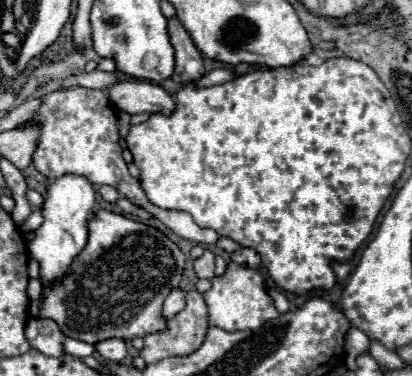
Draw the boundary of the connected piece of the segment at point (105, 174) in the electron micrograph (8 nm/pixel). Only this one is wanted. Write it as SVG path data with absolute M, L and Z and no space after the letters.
M73 86L67 90L45 92L45 94L41 94L39 110L29 120L19 124L19 128L23 128L23 126L39 126L39 140L37 140L37 148L33 152L33 164L49 180L61 178L63 174L81 174L93 184L115 186L121 196L125 196L133 204L145 208L147 212L151 212L155 218L159 218L167 228L171 228L181 238L187 238L193 242L203 242L209 246L217 244L217 240L221 238L217 232L205 230L205 228L199 228L197 224L193 224L193 220L187 212L163 210L147 200L139 180L131 178L127 172L127 164L121 156L123 150L119 146L117 108L103 94L103 90Z

